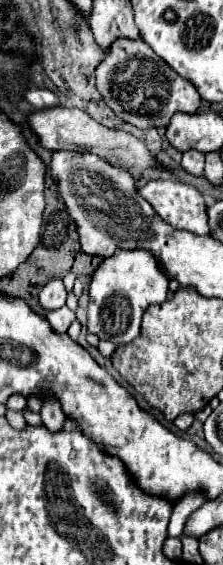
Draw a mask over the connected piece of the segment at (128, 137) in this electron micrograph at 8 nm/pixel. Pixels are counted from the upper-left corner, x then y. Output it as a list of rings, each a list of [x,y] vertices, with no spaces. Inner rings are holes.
[[[56,106],[50,110],[36,110],[32,116],[28,116],[28,122],[32,130],[38,134],[42,146],[48,150],[80,150],[80,152],[92,152],[100,158],[104,158],[108,164],[118,166],[120,170],[136,170],[136,172],[146,172],[146,170],[156,170],[164,176],[176,176],[176,172],[164,168],[158,164],[156,156],[150,154],[148,146],[134,138],[132,134],[124,130],[112,130],[106,126],[100,126],[94,118],[84,114],[84,110],[78,108],[68,108],[68,106]]]

